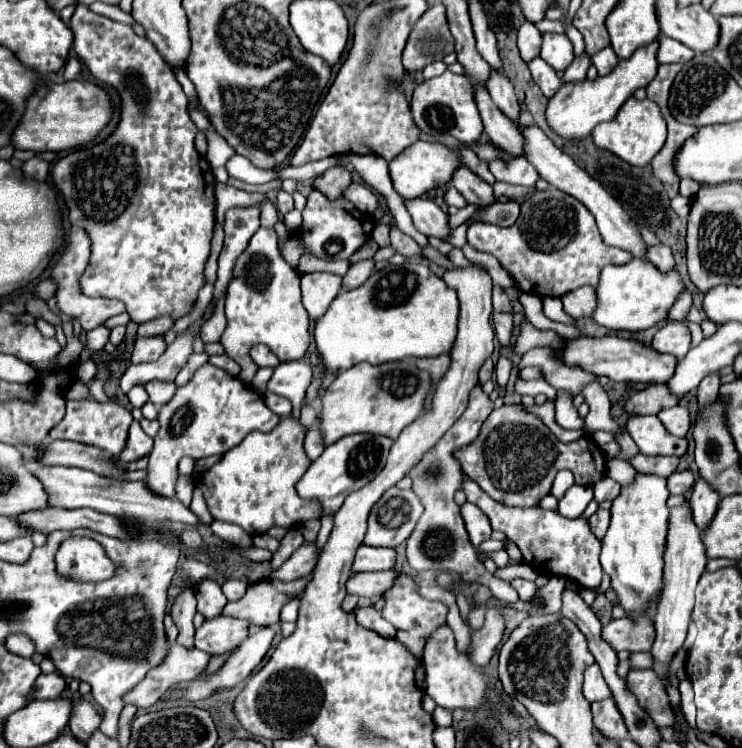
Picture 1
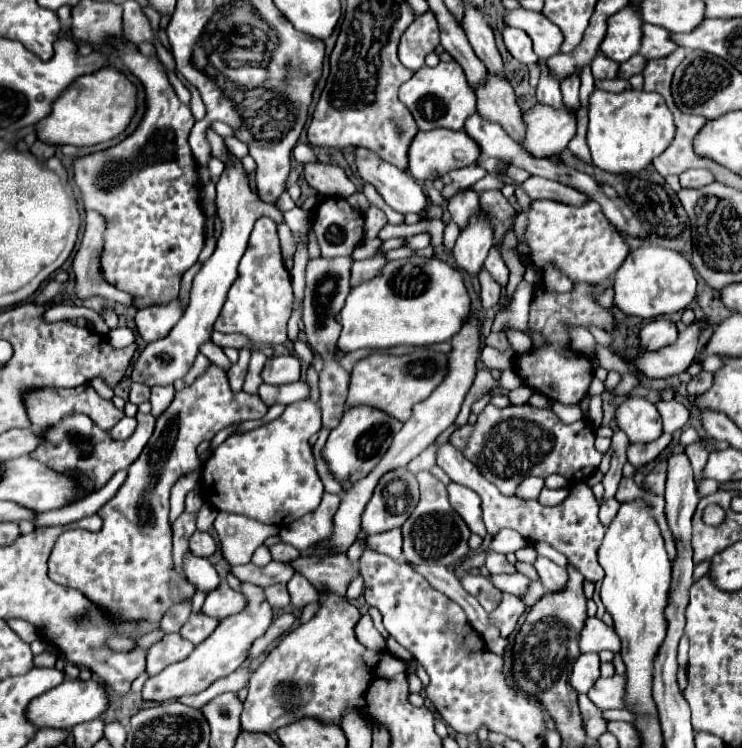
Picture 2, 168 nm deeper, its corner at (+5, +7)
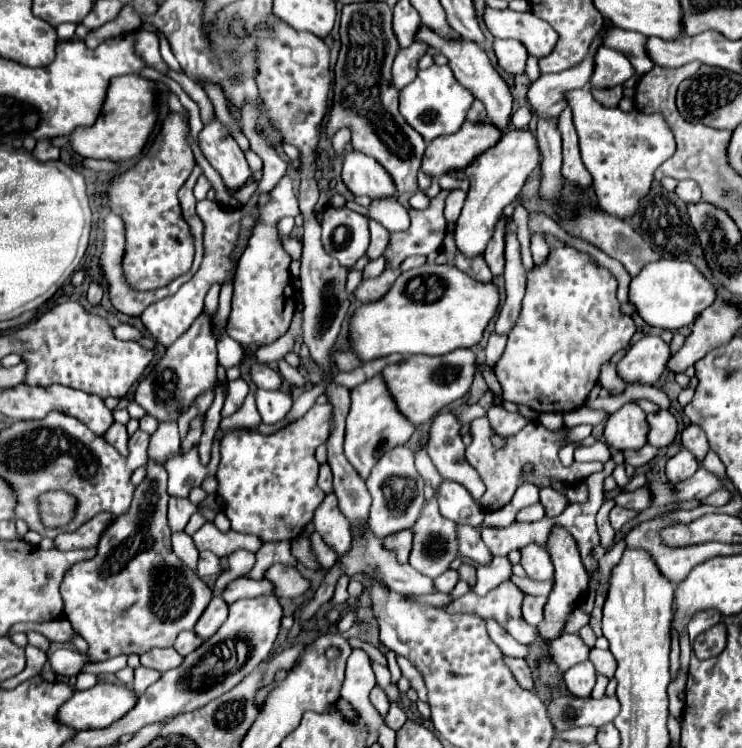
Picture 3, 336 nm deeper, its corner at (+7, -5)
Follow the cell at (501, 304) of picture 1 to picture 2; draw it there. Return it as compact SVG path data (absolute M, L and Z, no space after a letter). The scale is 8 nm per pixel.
M491 248L489 256L487 256L487 260L485 260L485 270L495 278L495 282L497 282L501 288L507 286L509 270L507 270L507 266L505 266L501 254L499 254L495 248Z

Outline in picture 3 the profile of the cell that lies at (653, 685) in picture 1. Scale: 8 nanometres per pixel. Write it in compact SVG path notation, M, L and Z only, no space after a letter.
M571 694L555 696L549 704L549 720L555 730L569 730L577 726L603 726L609 724L619 712L615 696L607 698L577 698Z

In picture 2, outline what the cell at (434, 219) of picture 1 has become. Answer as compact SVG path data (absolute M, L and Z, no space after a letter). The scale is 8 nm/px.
M357 148L357 170L363 180L375 184L383 200L401 214L425 214L427 196L423 188L407 176L407 172L387 164L365 148Z

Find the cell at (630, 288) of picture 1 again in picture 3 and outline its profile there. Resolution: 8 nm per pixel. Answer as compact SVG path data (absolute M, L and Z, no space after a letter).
M659 260L645 266L629 286L629 300L649 326L677 330L695 322L695 318L715 302L717 288L691 264L683 260Z

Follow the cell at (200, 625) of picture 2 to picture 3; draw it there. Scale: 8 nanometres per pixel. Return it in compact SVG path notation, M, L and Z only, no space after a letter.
M187 630L187 632L181 632L173 644L173 648L181 654L181 656L187 656L189 652L193 652L203 640L193 632L193 630Z

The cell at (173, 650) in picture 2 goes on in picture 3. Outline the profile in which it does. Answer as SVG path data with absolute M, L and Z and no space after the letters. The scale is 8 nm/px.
M153 648L153 650L141 654L141 664L145 668L153 668L159 672L177 668L181 664L181 660L183 660L183 656L177 654L175 648Z

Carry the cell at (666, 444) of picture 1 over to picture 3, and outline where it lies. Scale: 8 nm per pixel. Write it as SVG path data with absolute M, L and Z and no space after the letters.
M629 402L605 422L605 442L615 450L637 450L647 440L647 420L639 404Z

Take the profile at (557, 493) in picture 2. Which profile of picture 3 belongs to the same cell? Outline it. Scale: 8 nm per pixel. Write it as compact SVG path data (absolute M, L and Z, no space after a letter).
M535 504L535 506L529 506L529 508L523 508L517 512L517 522L537 522L545 516L545 510L541 504Z

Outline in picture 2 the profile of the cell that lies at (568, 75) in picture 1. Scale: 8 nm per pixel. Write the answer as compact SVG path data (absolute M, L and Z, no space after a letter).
M571 74L561 80L561 94L563 94L563 102L569 108L577 110L579 106L579 76L577 74Z

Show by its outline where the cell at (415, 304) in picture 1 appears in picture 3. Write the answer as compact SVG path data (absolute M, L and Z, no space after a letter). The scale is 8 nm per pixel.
M423 264L421 268L413 268L409 272L401 272L393 288L377 302L363 304L351 318L351 348L361 356L361 360L375 360L389 356L393 352L409 356L409 354L433 354L441 356L455 348L473 348L481 342L483 332L491 318L495 318L499 308L499 290L493 282L479 282L461 272L453 264Z

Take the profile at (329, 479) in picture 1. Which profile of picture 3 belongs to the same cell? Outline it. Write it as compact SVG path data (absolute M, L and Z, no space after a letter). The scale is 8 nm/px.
M381 374L369 378L367 382L355 386L351 390L351 408L347 414L347 430L345 430L345 458L357 468L363 480L369 478L377 460L395 446L405 444L415 432L415 426L399 412L393 396Z

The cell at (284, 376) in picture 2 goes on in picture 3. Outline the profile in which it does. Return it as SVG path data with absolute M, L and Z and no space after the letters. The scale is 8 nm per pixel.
M253 364L251 370L251 380L255 382L257 388L263 388L263 390L277 390L281 386L281 376L277 370L265 366L265 364Z

